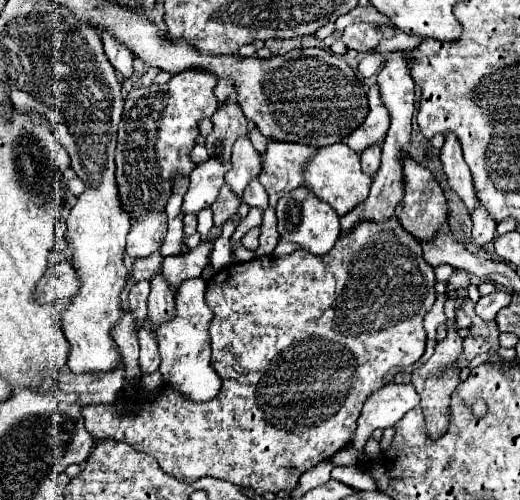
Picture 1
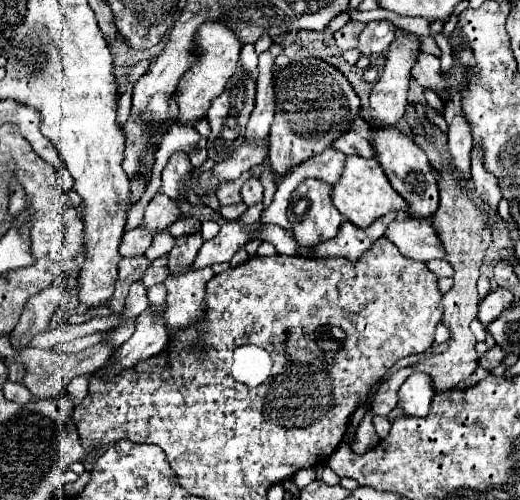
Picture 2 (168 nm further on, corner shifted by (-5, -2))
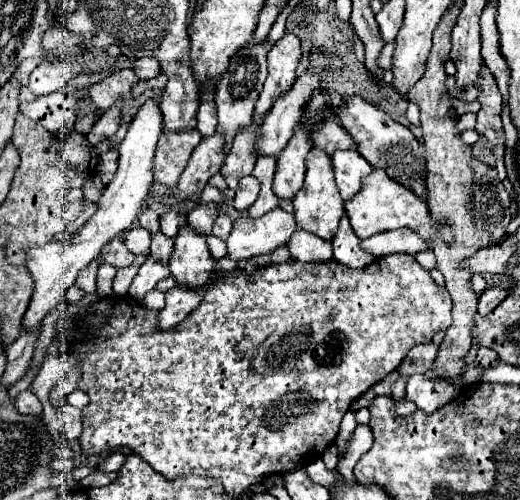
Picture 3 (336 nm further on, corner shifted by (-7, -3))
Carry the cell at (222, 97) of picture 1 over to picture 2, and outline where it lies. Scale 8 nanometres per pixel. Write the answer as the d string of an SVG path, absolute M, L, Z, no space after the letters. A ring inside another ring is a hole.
M245 43L241 49L241 67L245 67L247 71L255 73L257 71L257 53L255 53L255 45L253 43Z

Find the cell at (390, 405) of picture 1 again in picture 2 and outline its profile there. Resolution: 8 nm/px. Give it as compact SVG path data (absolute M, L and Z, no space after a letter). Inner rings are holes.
M413 371L399 389L399 407L405 411L405 415L425 417L429 415L433 397L435 397L435 387L429 375Z

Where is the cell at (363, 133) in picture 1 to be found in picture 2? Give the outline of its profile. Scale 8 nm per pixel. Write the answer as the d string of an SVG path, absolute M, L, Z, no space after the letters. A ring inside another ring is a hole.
M401 37L393 41L393 47L387 49L385 55L385 67L371 91L371 109L373 109L373 121L377 125L395 125L407 107L407 91L411 81L411 67L415 65L417 57L421 53L421 41L417 37Z

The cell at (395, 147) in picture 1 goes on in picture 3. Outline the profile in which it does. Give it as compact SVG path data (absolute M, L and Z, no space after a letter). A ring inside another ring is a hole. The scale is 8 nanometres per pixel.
M343 216L339 232L333 238L333 260L339 260L349 268L363 268L375 260L373 254L367 254L361 248L361 240L355 236L347 216Z

